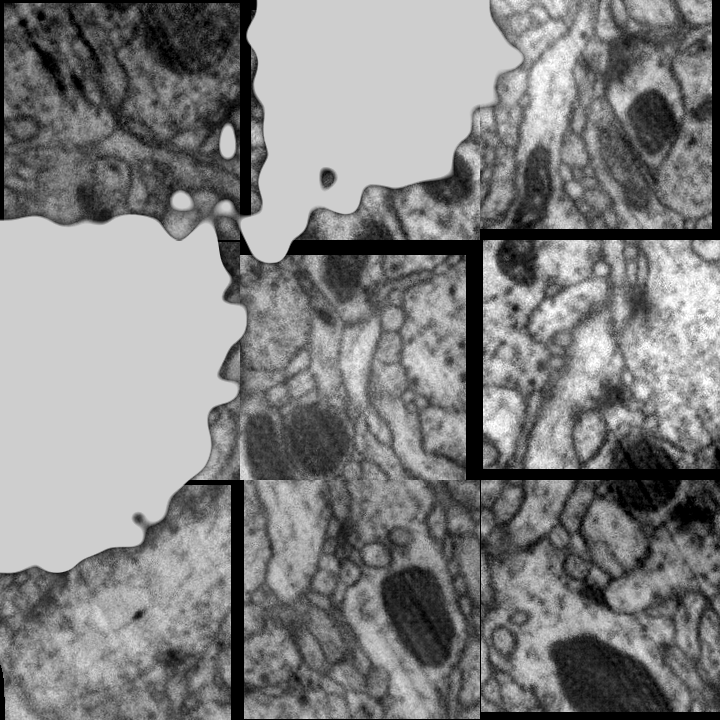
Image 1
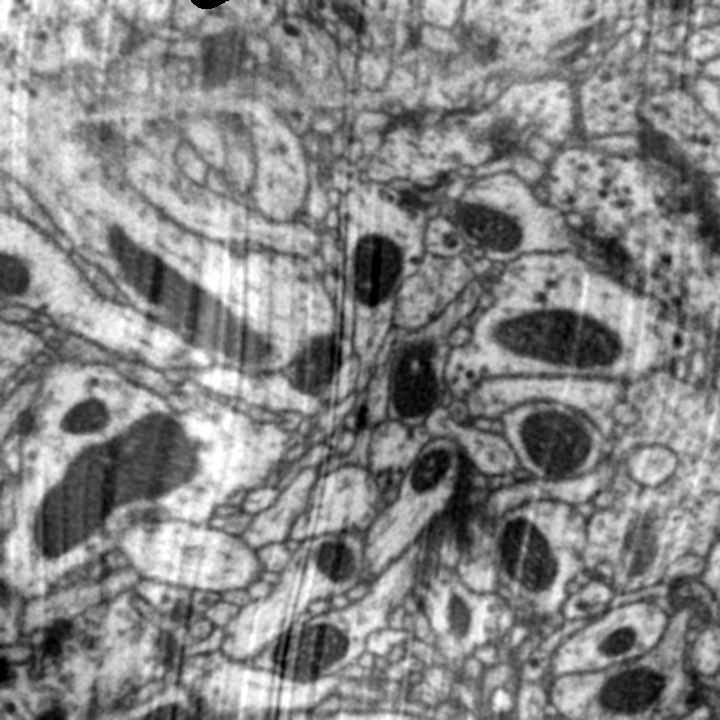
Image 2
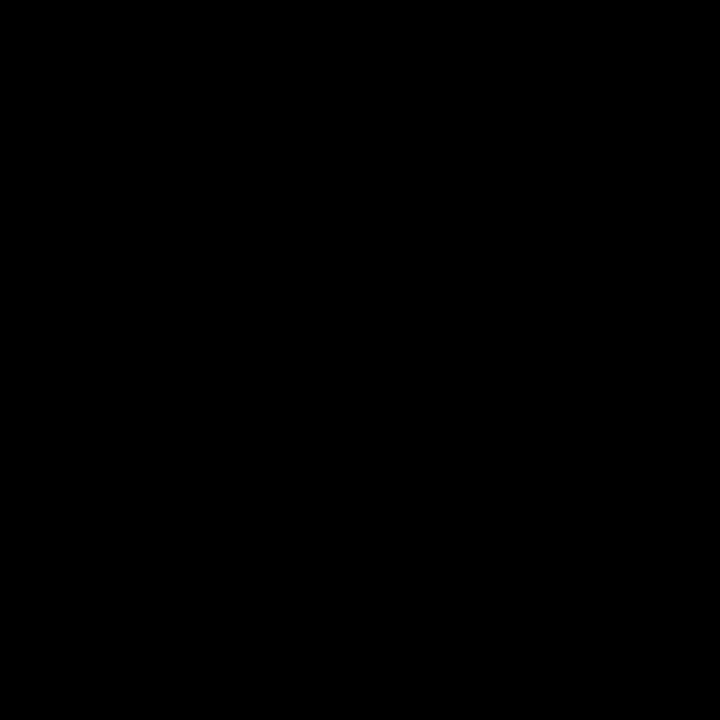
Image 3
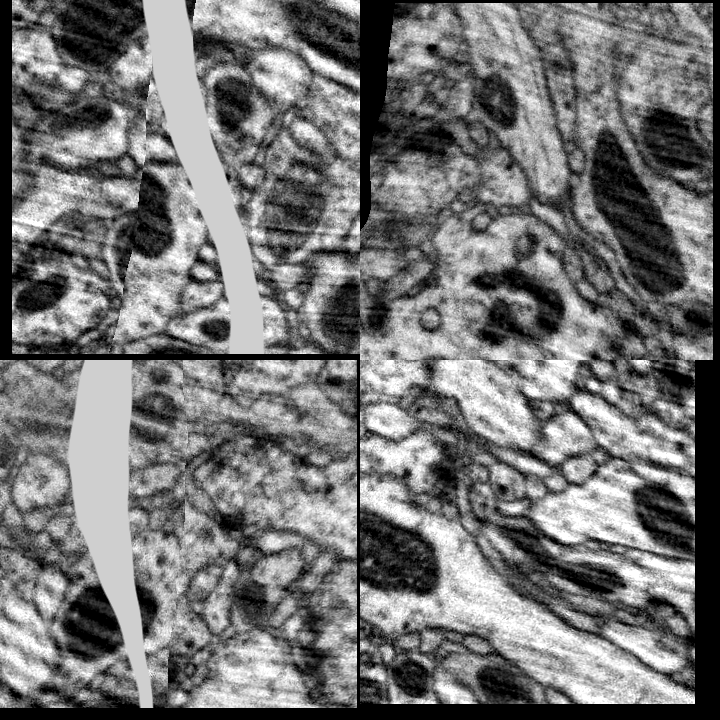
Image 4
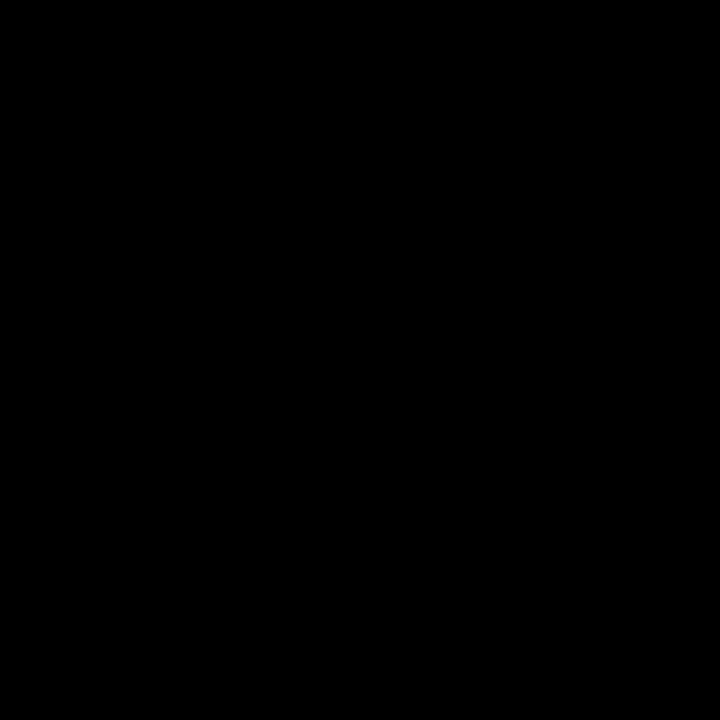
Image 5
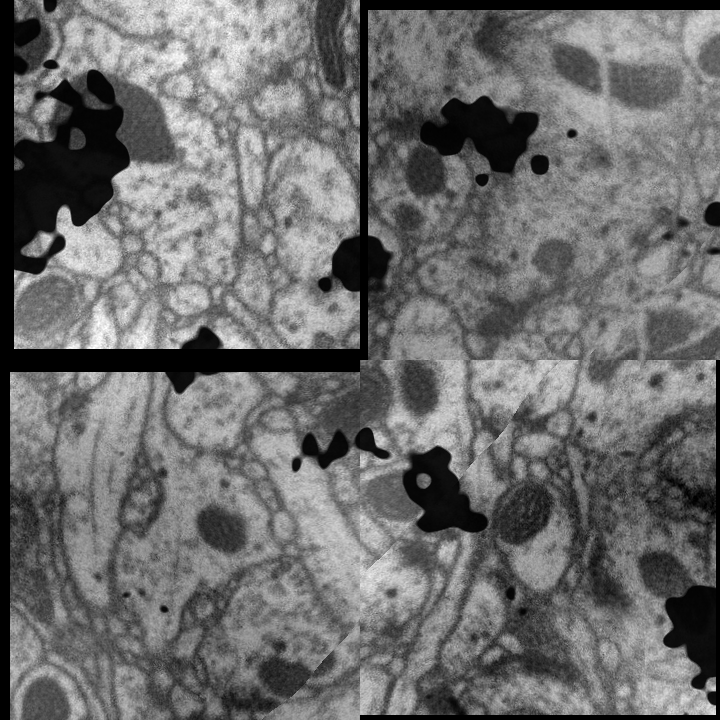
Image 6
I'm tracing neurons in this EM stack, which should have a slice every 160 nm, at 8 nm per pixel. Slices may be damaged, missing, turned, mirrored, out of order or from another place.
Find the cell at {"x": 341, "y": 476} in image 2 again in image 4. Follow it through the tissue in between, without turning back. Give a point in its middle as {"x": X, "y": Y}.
{"x": 649, "y": 439}

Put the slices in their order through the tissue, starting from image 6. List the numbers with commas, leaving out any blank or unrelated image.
6, 1, 2, 4

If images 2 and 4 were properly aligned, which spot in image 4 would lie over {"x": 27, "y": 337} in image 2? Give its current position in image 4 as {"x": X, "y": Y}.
{"x": 493, "y": 178}

